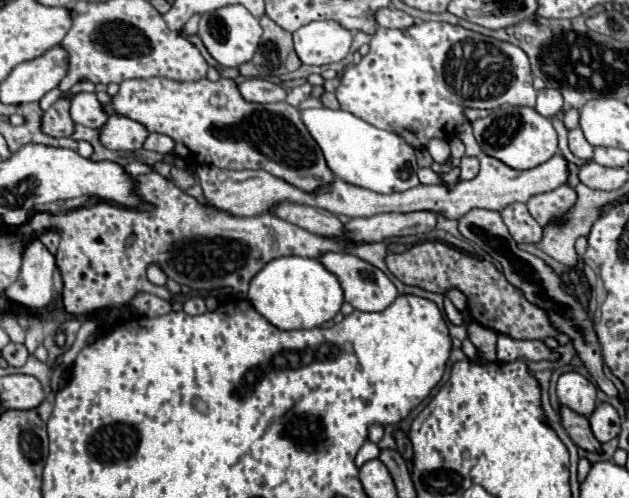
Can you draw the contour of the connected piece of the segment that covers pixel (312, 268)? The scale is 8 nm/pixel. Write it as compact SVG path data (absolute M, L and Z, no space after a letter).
M277 257L269 261L249 285L247 299L251 305L277 329L315 329L331 321L345 303L341 283L329 273L319 259L307 257Z

